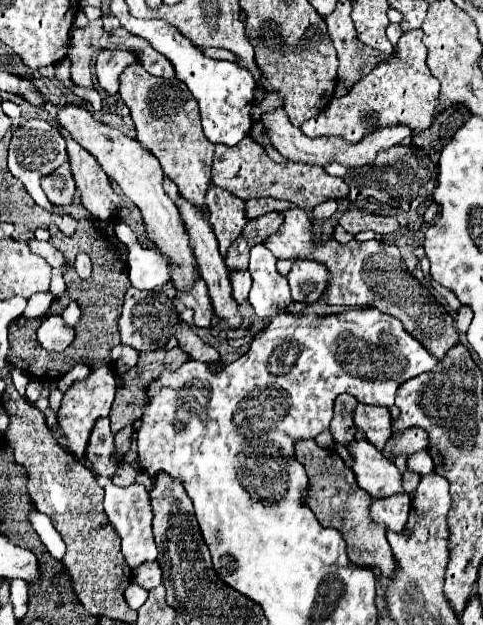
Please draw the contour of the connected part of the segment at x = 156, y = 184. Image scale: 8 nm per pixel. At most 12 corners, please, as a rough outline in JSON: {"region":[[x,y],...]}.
{"region":[[83,105],[57,121],[141,209],[147,237],[191,287],[195,269],[163,169],[137,139]]}

